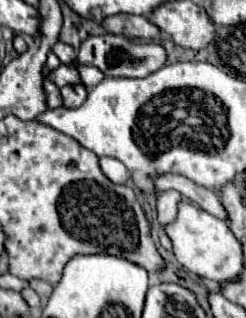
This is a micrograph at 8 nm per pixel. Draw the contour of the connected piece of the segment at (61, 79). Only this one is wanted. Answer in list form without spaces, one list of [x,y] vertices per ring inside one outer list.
[[[59,65],[57,69],[51,69],[45,79],[53,81],[57,87],[63,87],[63,85],[75,85],[75,83],[81,83],[79,81],[79,73],[75,67],[67,67],[67,65]]]

